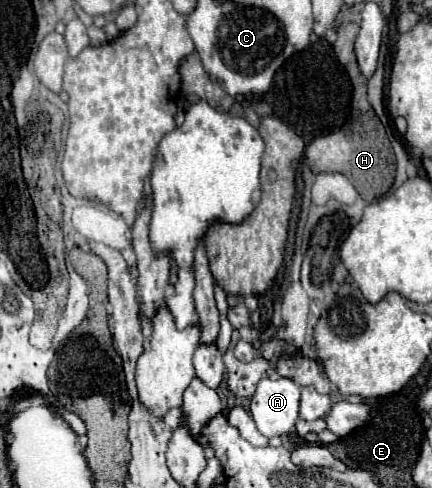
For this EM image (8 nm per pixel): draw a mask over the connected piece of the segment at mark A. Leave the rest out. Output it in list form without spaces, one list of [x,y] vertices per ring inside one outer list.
[[[262,378],[252,396],[250,414],[258,430],[272,438],[294,432],[298,420],[300,386],[290,378]]]

